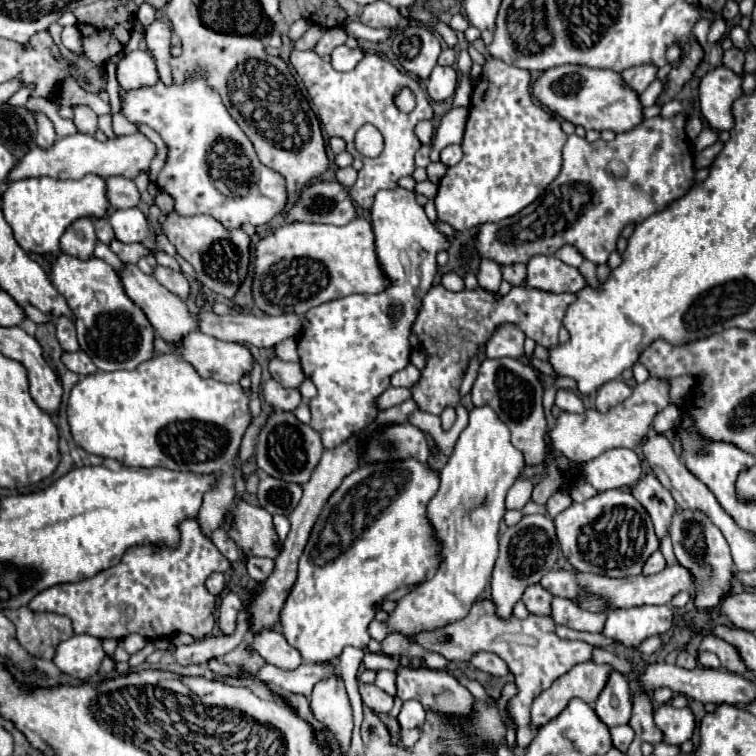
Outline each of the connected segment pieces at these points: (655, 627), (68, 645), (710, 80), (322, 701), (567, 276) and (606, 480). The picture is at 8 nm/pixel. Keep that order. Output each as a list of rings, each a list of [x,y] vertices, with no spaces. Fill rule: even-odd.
[[[634,606],[626,610],[610,610],[604,636],[632,648],[642,640],[664,634],[672,628],[674,610],[670,606]]]
[[[74,634],[66,642],[62,642],[56,650],[54,664],[68,676],[78,680],[88,680],[100,670],[106,652],[102,648],[102,640],[90,634]]]
[[[718,66],[700,80],[700,110],[712,130],[732,130],[732,102],[742,96],[742,76]]]
[[[332,674],[314,686],[310,708],[314,716],[336,736],[342,752],[346,752],[352,738],[352,706],[340,674]]]
[[[534,256],[528,262],[528,288],[546,292],[578,292],[586,286],[586,280],[576,268],[570,268],[556,256]]]
[[[610,448],[582,466],[586,482],[596,490],[634,486],[640,478],[640,458],[630,448]]]

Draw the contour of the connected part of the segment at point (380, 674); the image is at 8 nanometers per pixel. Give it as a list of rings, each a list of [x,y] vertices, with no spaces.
[[[378,670],[374,684],[378,688],[382,688],[384,692],[394,694],[394,672],[390,672],[390,670]]]

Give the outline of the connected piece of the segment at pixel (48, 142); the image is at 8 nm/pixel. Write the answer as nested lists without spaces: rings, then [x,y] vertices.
[[[36,114],[36,120],[38,120],[38,134],[36,134],[36,144],[40,148],[46,148],[46,146],[52,146],[56,142],[56,132],[54,132],[54,126],[52,122],[44,116],[44,114]]]

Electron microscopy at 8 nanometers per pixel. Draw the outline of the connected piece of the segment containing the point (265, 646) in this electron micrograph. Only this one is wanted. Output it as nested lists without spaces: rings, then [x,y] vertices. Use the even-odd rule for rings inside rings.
[[[262,630],[254,636],[254,650],[272,666],[282,670],[296,670],[304,660],[300,652],[286,642],[286,638],[276,630]]]

